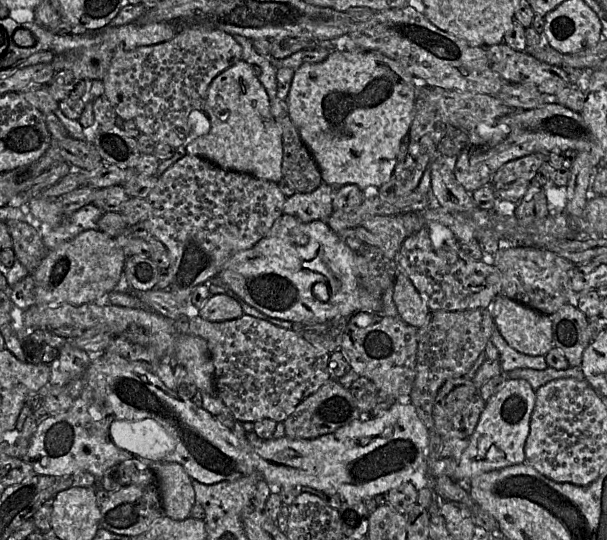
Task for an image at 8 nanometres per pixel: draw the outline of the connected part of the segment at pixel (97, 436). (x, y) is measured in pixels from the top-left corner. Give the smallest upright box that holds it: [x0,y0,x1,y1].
[22,386,141,480]

